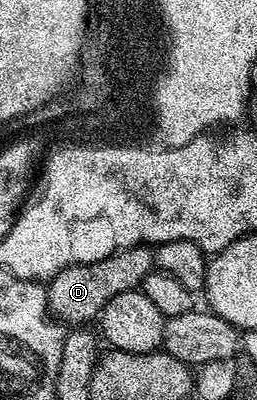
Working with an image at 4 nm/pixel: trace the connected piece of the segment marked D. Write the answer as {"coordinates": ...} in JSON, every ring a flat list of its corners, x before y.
{"coordinates":[[142,244,107,256,98,262,90,262,80,266,68,266,48,279,45,295,49,305,49,313,56,321,68,324,73,328,81,328,100,315,102,308,119,292,127,292,140,287,141,281,155,269,155,250,152,245]]}

